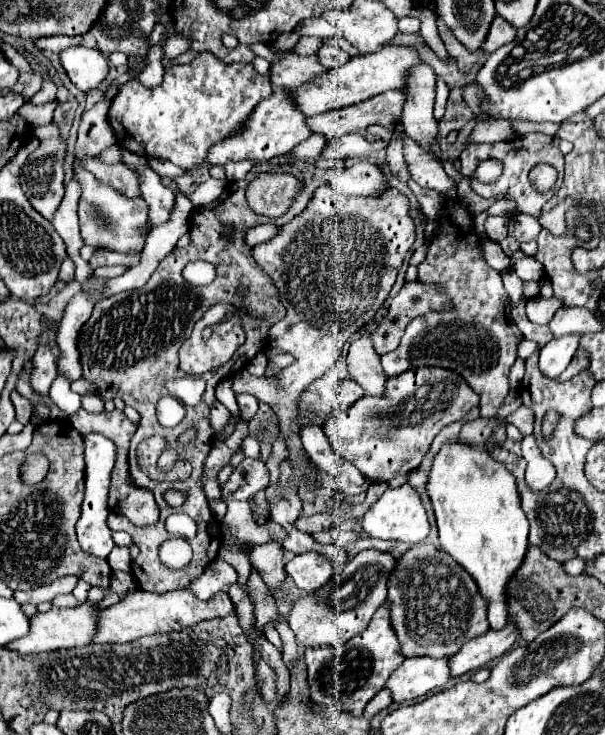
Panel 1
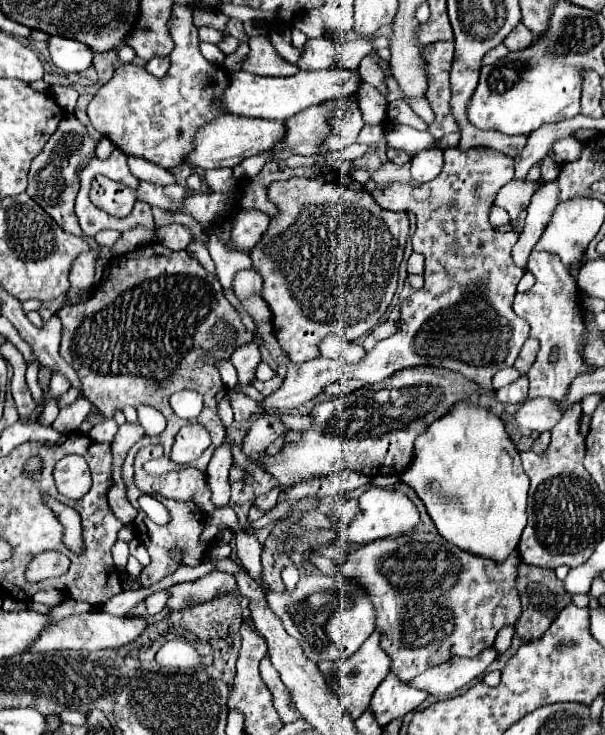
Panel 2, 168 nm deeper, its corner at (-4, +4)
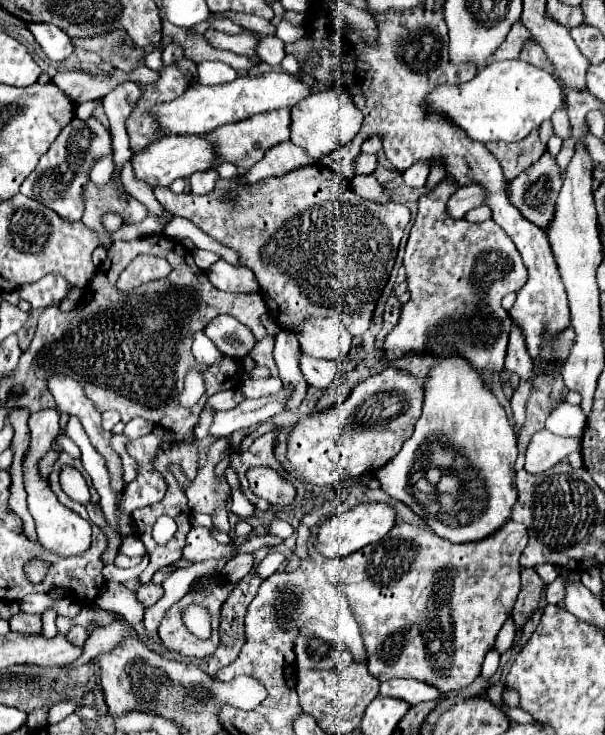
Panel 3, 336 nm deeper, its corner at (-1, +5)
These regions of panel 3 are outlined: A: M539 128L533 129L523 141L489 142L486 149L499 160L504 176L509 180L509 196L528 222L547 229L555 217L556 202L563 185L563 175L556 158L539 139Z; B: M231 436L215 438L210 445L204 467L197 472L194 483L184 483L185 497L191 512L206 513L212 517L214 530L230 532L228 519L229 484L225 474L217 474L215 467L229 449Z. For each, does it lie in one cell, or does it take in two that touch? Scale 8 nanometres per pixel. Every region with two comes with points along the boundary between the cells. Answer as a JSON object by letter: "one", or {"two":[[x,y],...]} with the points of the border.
{"A":{"two":[[546,149],[534,163],[530,164],[509,182]]},"B":"one"}

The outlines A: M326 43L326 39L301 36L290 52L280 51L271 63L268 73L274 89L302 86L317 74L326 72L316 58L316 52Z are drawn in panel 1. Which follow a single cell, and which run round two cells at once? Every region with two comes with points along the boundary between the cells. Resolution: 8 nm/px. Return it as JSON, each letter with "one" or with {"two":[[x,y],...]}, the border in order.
{"A":{"two":[[290,51],[303,56],[315,55]]}}

